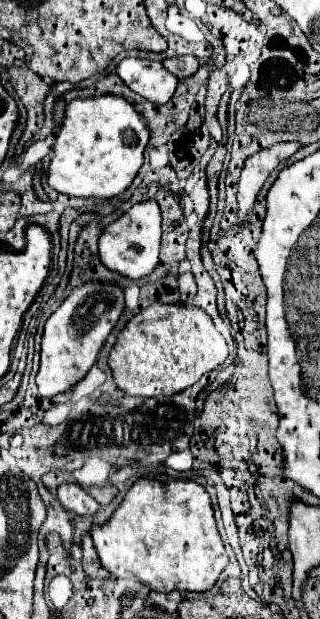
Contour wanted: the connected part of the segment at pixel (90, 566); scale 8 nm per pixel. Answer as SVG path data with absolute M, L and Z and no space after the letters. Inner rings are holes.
M84 535L82 539L82 551L84 551L84 571L94 577L94 579L100 579L100 581L108 581L112 575L102 567L100 559L98 559L98 553L94 549L94 543L92 543L92 537L90 535Z

